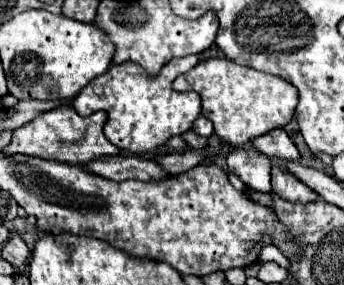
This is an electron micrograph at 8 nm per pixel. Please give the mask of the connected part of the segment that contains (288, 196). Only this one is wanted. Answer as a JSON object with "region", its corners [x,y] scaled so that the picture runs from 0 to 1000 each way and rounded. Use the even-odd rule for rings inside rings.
{"region":[[[802,579],[791,586],[791,670],[808,677],[820,698],[855,712],[895,712],[924,698],[919,677],[907,677],[907,663],[872,649],[872,635],[849,621],[849,607],[826,607],[826,593],[802,593]]]}

